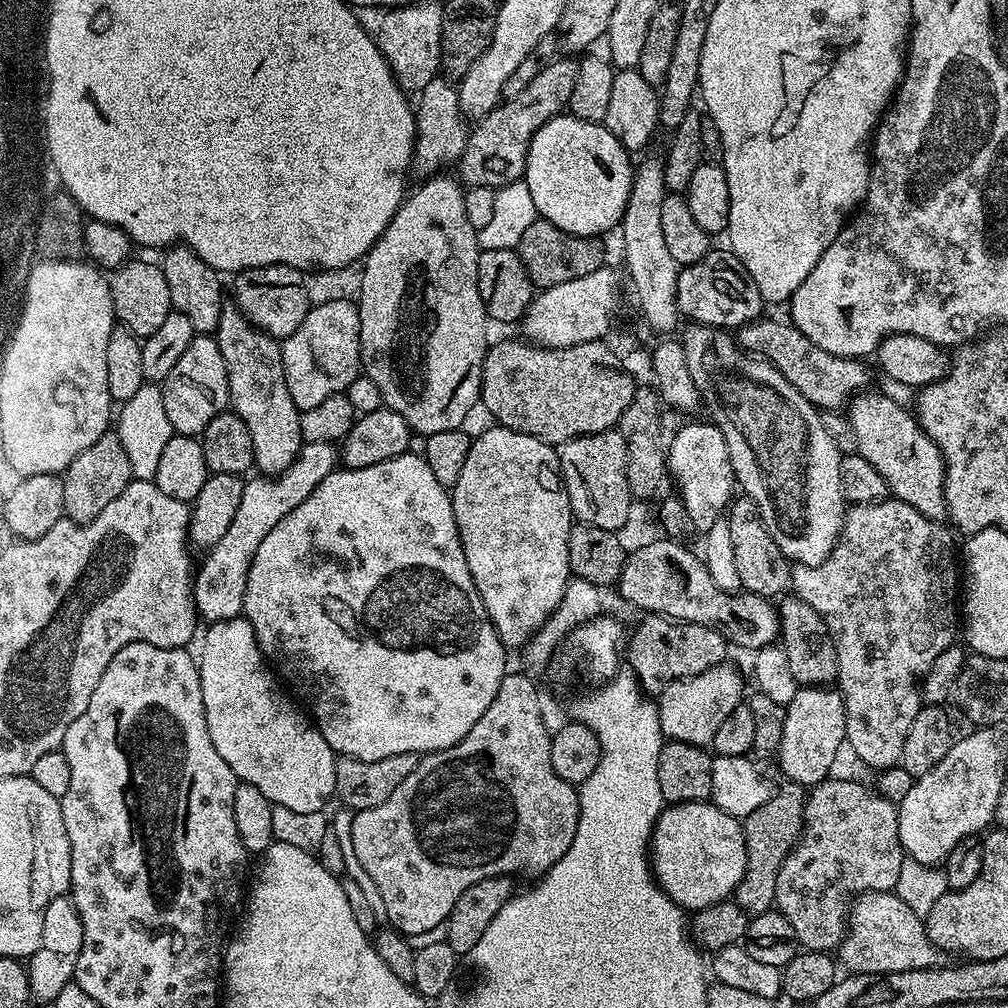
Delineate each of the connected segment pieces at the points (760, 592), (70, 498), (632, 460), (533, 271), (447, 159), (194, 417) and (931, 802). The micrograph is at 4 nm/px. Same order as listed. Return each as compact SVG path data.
M737 495L732 503L728 505L726 519L730 522L730 535L734 546L734 562L738 569L741 589L746 592L752 592L756 596L783 597L789 591L792 583L792 568L788 557L782 554L782 550L776 545L774 538L770 538L770 534L760 517L758 506L749 496Z
M109 430L94 442L94 446L86 446L74 462L62 473L64 482L64 516L73 520L75 524L88 524L102 510L106 510L109 502L114 502L122 490L132 481L130 458L126 458L126 450L114 430Z
M637 387L630 406L620 419L618 430L626 442L626 482L637 501L648 500L668 476L668 454L666 451L666 432L660 425L660 408L662 401L651 387Z
M537 218L533 224L526 226L526 230L522 230L522 238L517 242L515 251L520 253L522 266L526 266L526 274L530 274L533 285L543 290L562 282L574 282L574 278L586 278L594 274L594 270L605 267L604 242L594 236L570 234L546 219Z
M437 78L432 80L422 91L418 93L420 108L415 109L416 114L416 149L412 152L411 171L420 175L420 178L431 178L444 168L448 163L459 161L460 155L464 153L464 148L468 145L469 125L466 123L464 111L460 108L460 94L457 85L448 78Z
M197 334L190 346L182 353L182 358L174 365L174 370L162 381L160 389L162 406L166 406L166 418L170 418L173 433L178 436L199 437L214 422L219 412L229 407L226 362L222 362L222 350L211 335Z
M980 726L972 730L969 736L964 736L961 740L959 737L950 746L946 758L938 762L938 766L913 779L910 790L898 803L898 838L907 859L929 866L943 865L944 859L948 857L950 850L954 850L954 846L958 846L958 842L983 833L989 827L987 824L993 823L998 794L1006 787L1004 760L996 749L996 732L995 727Z

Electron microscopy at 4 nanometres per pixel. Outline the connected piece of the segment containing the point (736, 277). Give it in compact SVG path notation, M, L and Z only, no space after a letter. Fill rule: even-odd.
M709 250L698 262L680 268L676 305L685 321L705 324L711 328L739 330L744 325L761 319L763 312L760 311L765 311L766 305L746 266L738 262L731 250L723 251Z

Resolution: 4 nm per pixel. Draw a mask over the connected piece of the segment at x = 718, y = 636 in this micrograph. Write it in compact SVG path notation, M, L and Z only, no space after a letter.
M651 614L645 615L643 619L633 632L631 629L627 637L626 664L645 693L658 694L670 682L702 674L702 670L723 664L729 659L728 641L721 632L710 626L698 626L672 620L669 616Z

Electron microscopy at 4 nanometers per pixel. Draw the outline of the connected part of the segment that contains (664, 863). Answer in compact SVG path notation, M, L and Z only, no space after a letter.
M708 800L669 803L652 830L650 863L660 891L685 910L709 908L735 893L746 872L741 821Z

